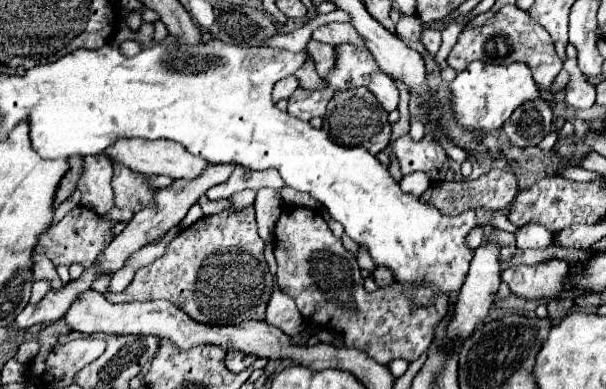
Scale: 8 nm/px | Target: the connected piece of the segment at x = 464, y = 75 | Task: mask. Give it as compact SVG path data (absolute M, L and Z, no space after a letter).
M474 61L448 85L450 89L450 107L464 131L492 131L500 129L504 121L510 119L512 111L522 105L522 101L540 99L540 91L532 79L530 67L522 63L494 65Z

